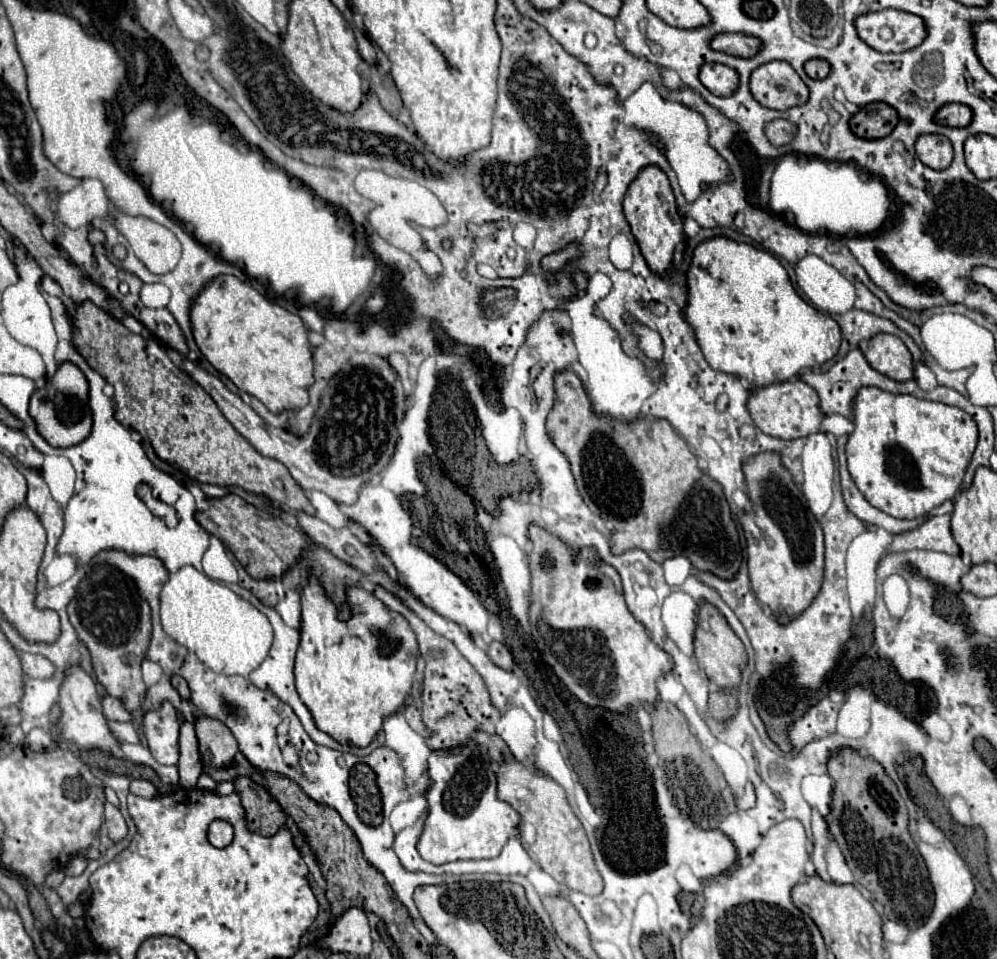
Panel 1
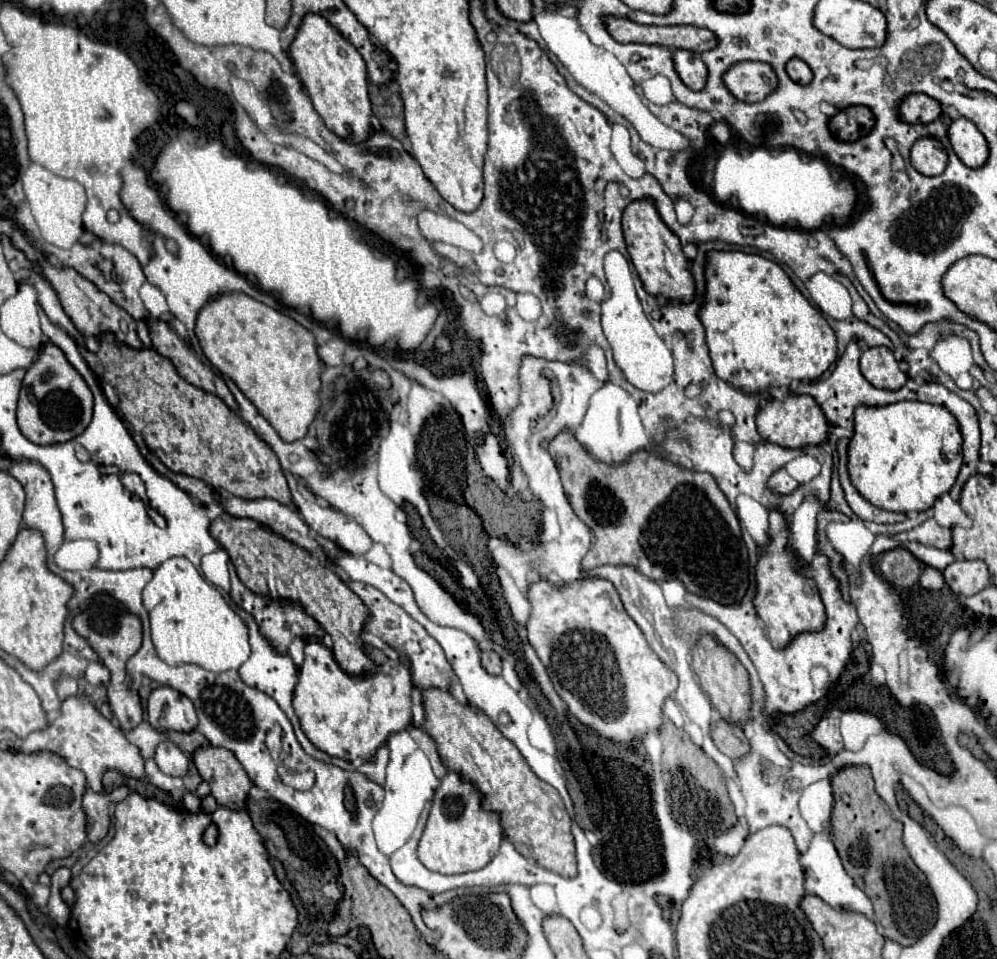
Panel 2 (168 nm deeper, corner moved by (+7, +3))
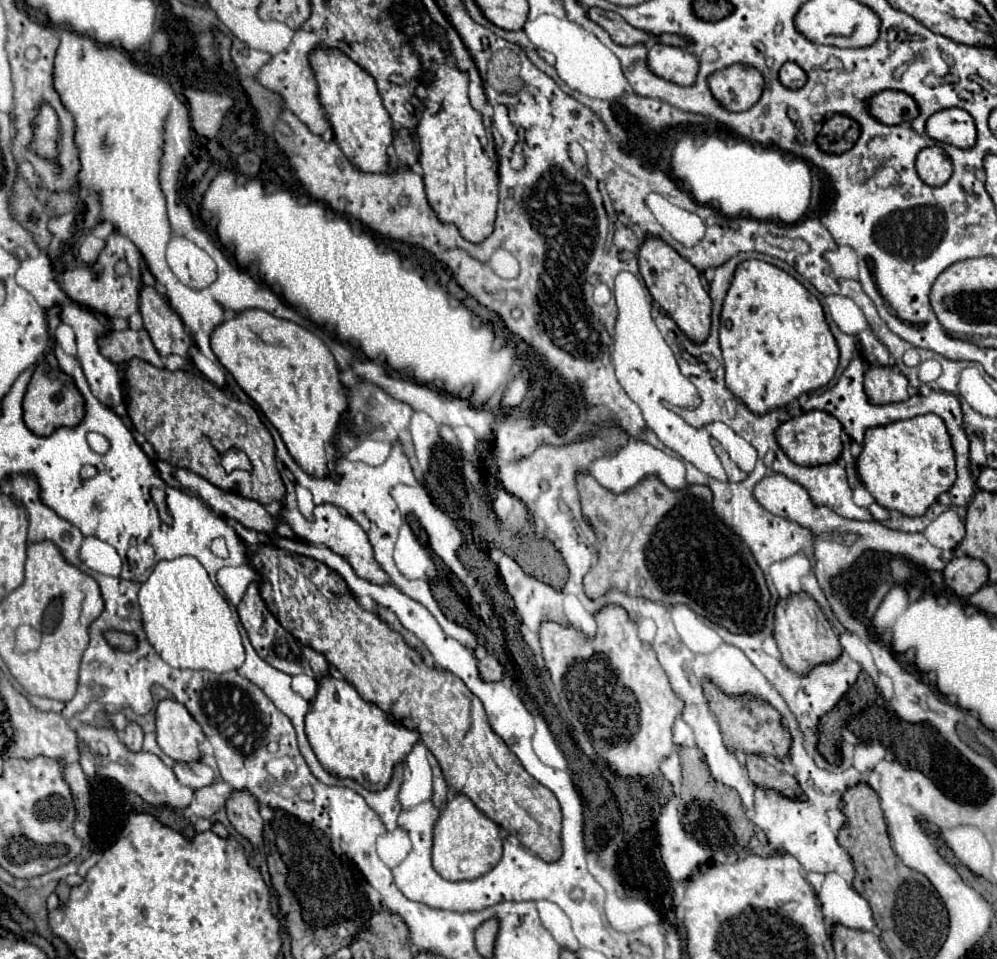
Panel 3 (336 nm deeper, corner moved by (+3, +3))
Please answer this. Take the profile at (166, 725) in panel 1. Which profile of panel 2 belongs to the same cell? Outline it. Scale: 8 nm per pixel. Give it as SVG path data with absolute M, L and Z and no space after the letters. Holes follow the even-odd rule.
M170 741L158 745L154 761L158 763L162 773L172 775L172 777L184 777L188 773L188 765L190 765L190 759Z

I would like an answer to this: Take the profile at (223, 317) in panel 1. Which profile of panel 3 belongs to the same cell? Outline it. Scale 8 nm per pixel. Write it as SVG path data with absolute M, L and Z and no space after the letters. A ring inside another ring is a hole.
M244 309L232 319L226 319L224 323L214 327L210 345L218 361L236 379L242 391L262 409L262 413L278 429L296 463L310 475L330 475L332 463L336 459L336 449L332 447L330 439L336 433L342 413L346 411L346 395L338 379L338 365L324 341L318 339L314 333L306 331L304 327L286 319L278 319L264 309Z

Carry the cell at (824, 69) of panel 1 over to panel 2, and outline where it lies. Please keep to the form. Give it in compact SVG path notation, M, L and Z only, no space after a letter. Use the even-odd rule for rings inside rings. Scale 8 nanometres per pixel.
M790 59L786 63L786 73L794 83L800 83L800 85L808 85L812 81L812 71L802 59Z

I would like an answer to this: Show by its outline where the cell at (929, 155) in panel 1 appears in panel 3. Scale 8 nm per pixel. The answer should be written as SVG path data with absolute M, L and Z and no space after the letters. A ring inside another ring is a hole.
M932 145L932 147L924 147L918 153L916 169L918 169L920 179L926 185L936 187L936 185L944 185L950 179L950 175L952 175L952 161L944 153L942 147Z

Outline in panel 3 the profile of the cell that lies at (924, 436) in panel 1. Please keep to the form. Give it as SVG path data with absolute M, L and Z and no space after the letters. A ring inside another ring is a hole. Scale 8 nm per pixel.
M926 413L870 427L864 435L862 453L858 457L858 475L882 507L908 517L924 515L926 509L956 481L956 453L946 423L938 415Z

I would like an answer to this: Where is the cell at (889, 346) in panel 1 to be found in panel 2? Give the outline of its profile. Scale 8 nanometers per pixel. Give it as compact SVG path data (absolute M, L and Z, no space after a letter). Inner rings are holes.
M872 347L860 357L860 371L876 389L896 391L906 383L906 373L900 369L892 351L886 347Z

